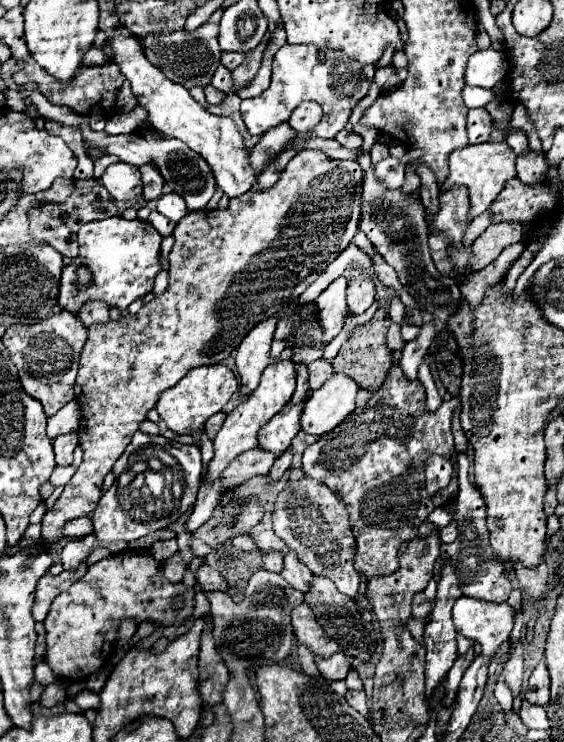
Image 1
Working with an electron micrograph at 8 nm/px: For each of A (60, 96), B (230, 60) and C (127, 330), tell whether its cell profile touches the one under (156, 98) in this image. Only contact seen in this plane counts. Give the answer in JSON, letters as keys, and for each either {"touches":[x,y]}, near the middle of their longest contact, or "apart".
{"A":{"touches":[119,68]},"B":"apart","C":{"touches":[243,193]}}

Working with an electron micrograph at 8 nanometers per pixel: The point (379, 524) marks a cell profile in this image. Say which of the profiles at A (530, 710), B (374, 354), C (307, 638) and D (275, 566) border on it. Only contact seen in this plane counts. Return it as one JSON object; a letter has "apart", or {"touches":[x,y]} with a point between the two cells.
{"A":"apart","B":{"touches":[384,379]},"C":"apart","D":"apart"}

